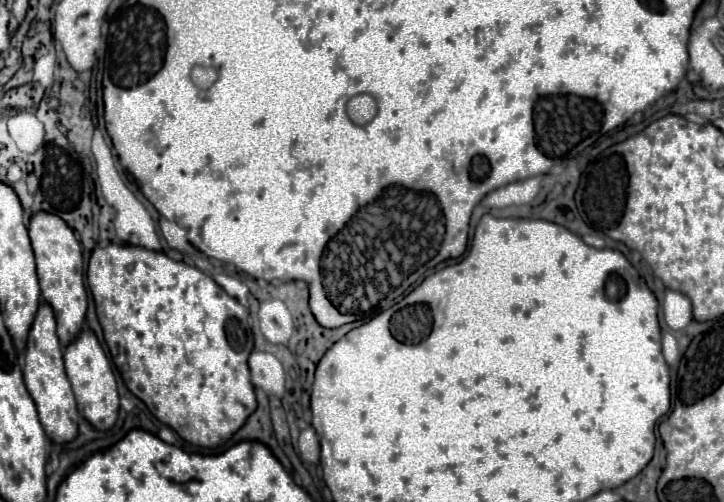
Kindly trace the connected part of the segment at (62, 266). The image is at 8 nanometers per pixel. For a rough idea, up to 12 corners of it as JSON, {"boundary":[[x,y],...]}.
{"boundary":[[50,212],[28,224],[42,298],[66,346],[86,314],[74,230]]}

